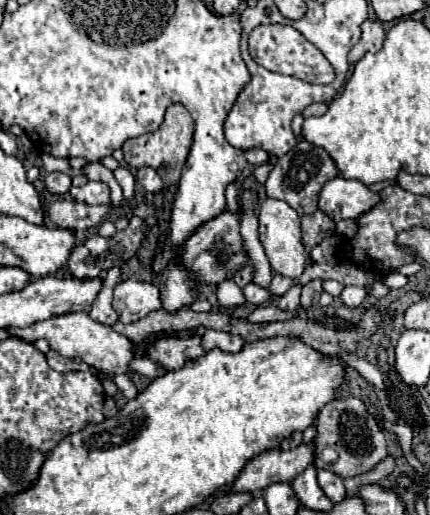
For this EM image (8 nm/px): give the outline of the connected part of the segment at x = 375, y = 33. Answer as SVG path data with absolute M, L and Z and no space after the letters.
M365 20L361 24L361 40L351 48L349 52L349 62L355 64L365 52L379 52L385 40L385 32L379 20Z

